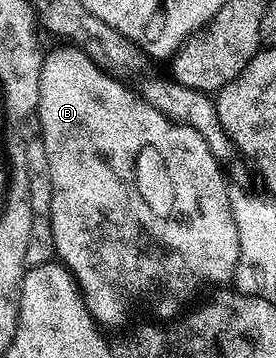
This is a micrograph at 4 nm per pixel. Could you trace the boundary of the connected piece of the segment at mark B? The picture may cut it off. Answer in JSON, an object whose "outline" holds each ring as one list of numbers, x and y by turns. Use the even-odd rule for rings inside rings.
{"outline":[[63,48,67,50,55,50,46,55,43,59,43,67,41,68,41,84,39,85,39,109,37,111,37,119,39,118,39,126,41,137,45,144,45,156,49,159,49,184,51,185,51,227,53,228,53,244,55,245,55,258,62,265,67,267,72,278,75,280,76,286,79,288,79,293,83,295,83,303,89,308,92,318,100,327,119,326,131,314,131,309,138,302,143,302,146,298,187,298,190,294,198,292,202,286,215,286,214,288,222,287,224,284,230,283,235,277,235,269,237,268,237,260,239,259,239,241,237,240,237,224,233,224,233,212,231,211,231,201,229,200,229,192,227,191,229,179,223,175,223,170,219,167,216,151,211,149,211,145,199,135,192,126,186,126,184,122,174,122,172,118,167,118,157,108,153,108,145,99,142,93,130,90,127,86,122,86,118,82,118,77,112,76,103,67,92,62,89,56,85,56,85,52,74,48]]}

